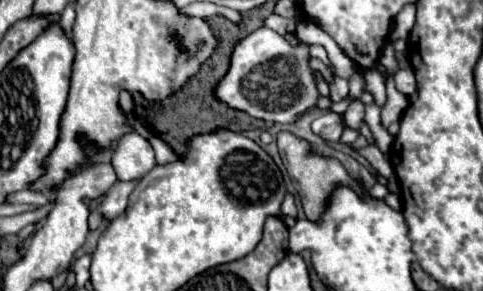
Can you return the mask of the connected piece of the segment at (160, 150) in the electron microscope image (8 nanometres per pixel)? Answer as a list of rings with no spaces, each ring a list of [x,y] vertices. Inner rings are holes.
[[[149,136],[149,142],[151,142],[151,146],[153,146],[153,150],[155,150],[155,156],[157,156],[157,162],[159,164],[165,164],[165,162],[173,162],[177,156],[173,154],[173,150],[161,140],[161,138],[157,138],[157,136]]]

